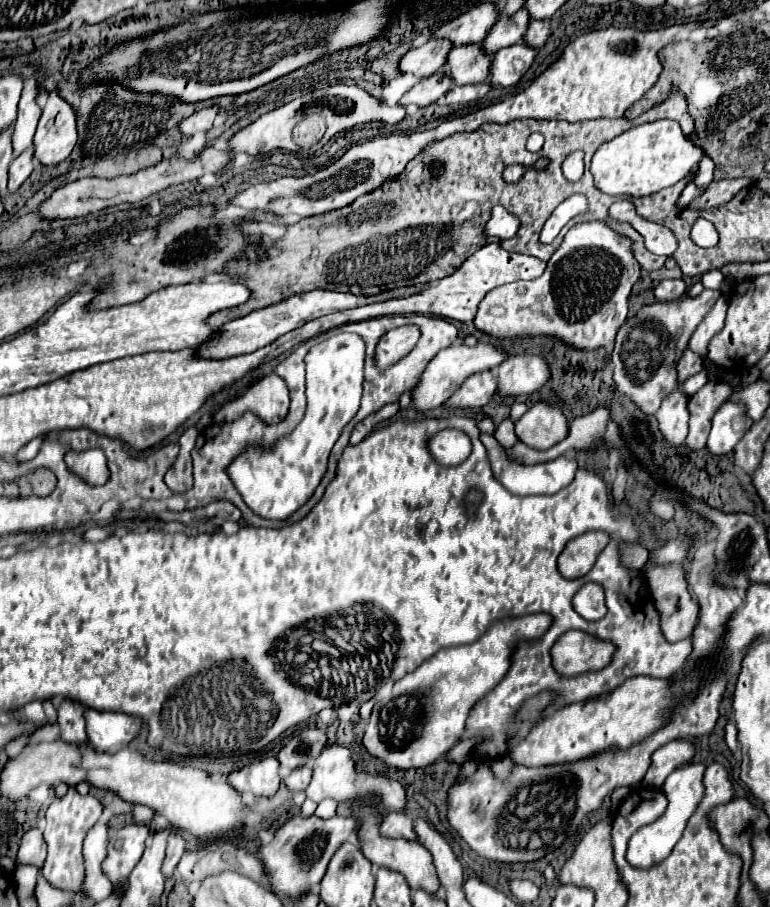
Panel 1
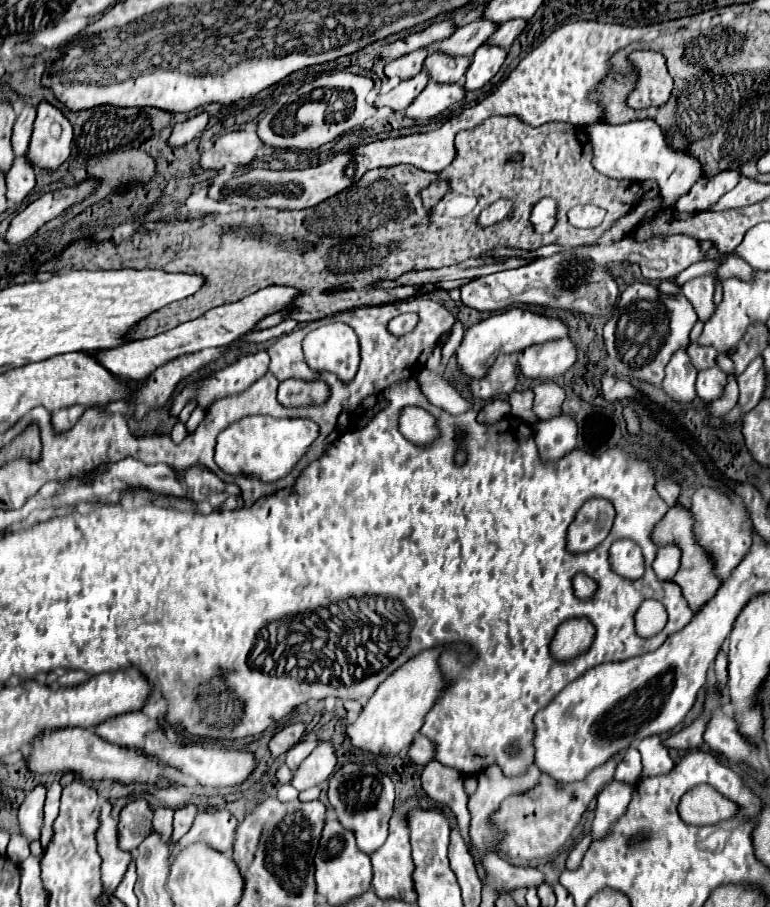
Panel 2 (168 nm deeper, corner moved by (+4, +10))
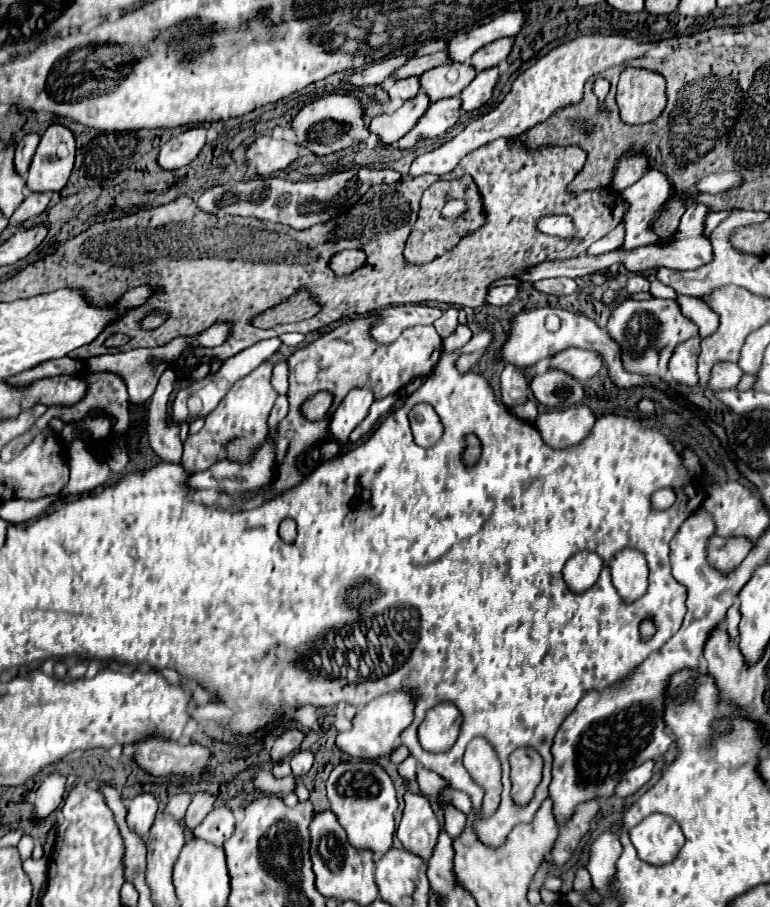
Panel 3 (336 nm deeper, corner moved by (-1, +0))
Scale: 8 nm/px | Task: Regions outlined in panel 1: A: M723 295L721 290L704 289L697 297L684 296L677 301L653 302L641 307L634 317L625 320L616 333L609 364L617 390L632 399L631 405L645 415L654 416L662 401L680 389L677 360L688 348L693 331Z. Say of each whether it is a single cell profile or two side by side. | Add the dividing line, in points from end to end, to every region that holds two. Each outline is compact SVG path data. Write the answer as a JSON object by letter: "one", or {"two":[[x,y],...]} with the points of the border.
{"A":"one"}

